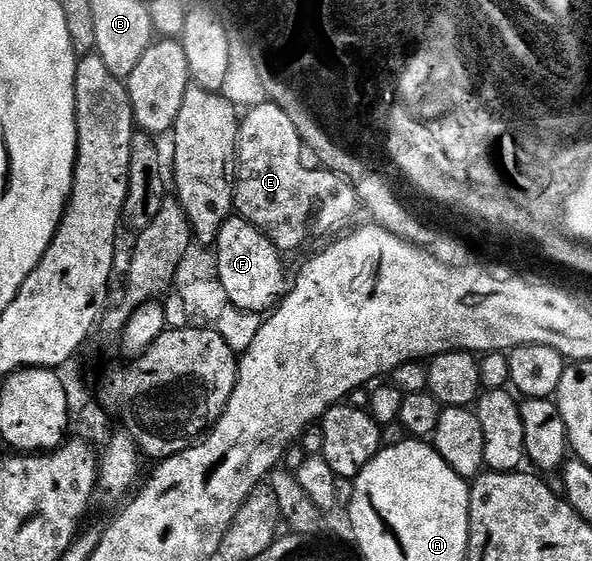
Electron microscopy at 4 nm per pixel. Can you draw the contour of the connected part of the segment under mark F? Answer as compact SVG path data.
M231 215L220 228L213 249L217 251L217 277L228 304L243 306L247 312L260 314L261 305L267 304L268 301L276 302L284 292L287 277L285 281L280 252L266 234L244 218Z

